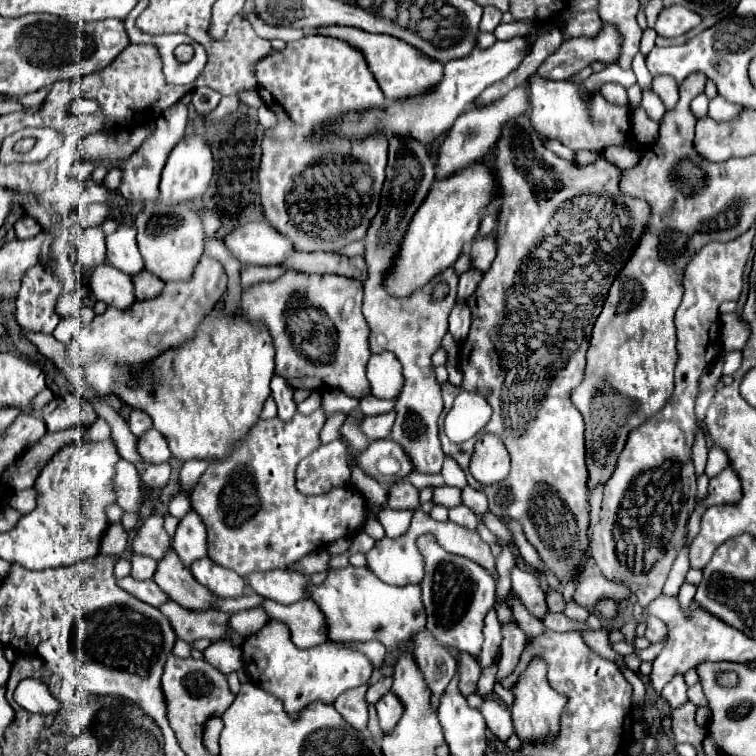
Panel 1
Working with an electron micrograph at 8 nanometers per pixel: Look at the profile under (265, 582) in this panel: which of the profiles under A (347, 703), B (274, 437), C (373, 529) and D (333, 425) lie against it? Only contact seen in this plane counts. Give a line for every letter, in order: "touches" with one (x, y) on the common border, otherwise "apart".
A: apart
B: touches (268, 570)
C: apart
D: apart

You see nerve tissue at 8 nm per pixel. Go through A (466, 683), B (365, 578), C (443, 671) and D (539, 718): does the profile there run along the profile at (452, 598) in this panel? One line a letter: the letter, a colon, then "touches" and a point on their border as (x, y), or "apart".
A: touches (466, 652)
B: touches (423, 606)
C: touches (439, 640)
D: apart

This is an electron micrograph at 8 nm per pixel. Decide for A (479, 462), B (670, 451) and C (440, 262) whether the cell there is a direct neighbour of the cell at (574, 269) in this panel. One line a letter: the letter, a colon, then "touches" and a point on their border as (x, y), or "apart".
A: touches (505, 449)
B: touches (588, 547)
C: touches (493, 175)

